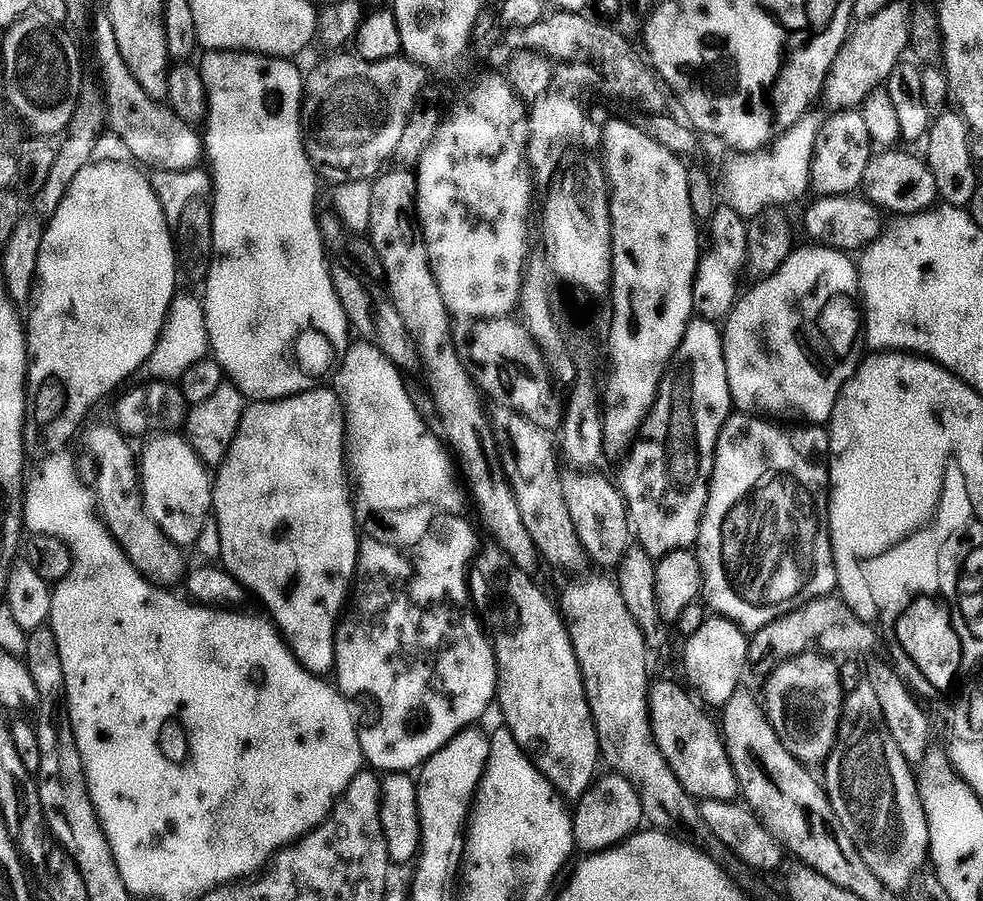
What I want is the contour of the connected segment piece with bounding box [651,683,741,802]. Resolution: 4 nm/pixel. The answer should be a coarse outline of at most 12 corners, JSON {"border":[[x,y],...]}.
{"border":[[660,688],[660,752],[697,801],[741,789],[716,725],[684,692]]}

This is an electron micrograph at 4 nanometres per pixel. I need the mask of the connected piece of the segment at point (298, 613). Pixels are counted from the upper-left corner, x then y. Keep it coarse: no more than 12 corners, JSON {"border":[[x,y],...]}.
{"border":[[344,401],[252,402],[214,476],[222,568],[336,667],[360,567]]}

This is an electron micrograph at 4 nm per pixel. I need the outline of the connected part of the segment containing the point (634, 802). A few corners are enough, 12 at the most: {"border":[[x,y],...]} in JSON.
{"border":[[612,772],[579,800],[579,847],[609,850],[643,829],[637,786]]}

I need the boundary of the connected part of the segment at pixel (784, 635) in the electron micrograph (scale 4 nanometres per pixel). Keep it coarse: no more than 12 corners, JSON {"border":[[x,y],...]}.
{"border":[[820,598],[759,629],[764,671],[811,651],[858,656],[875,627],[847,599]]}

